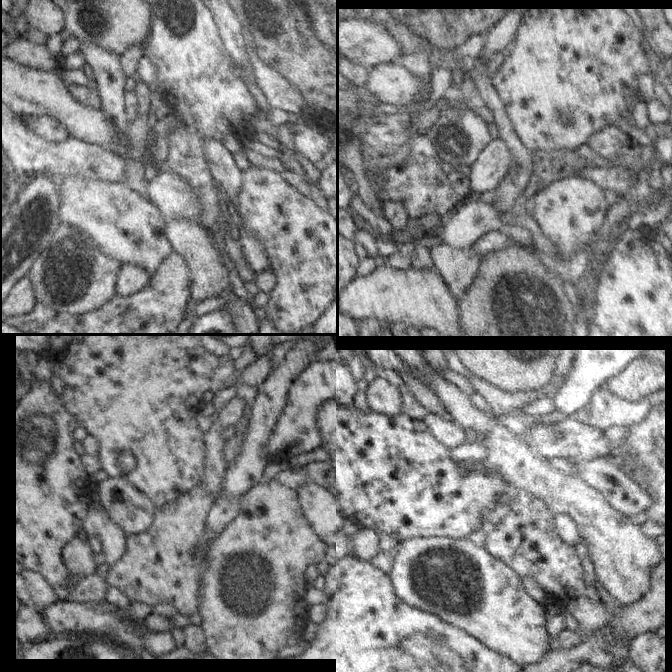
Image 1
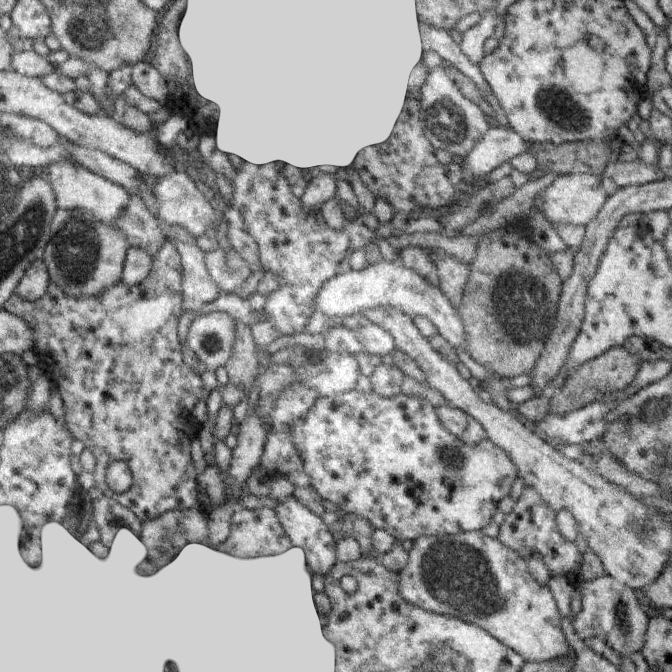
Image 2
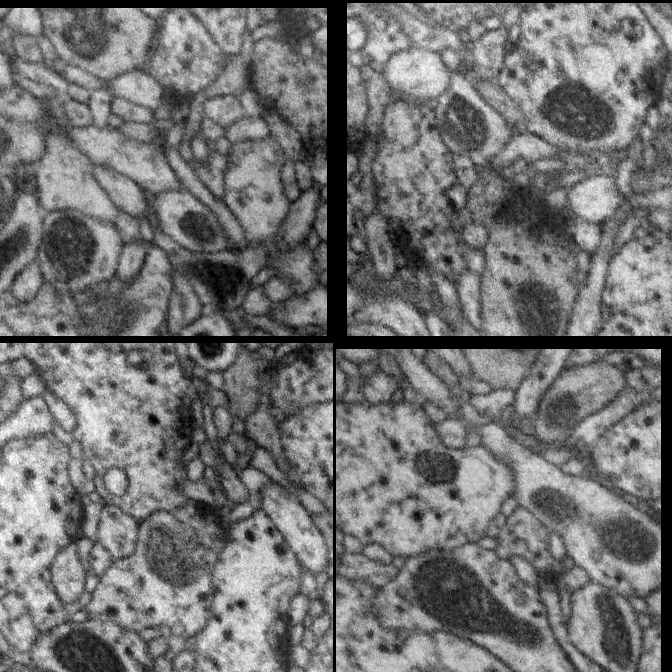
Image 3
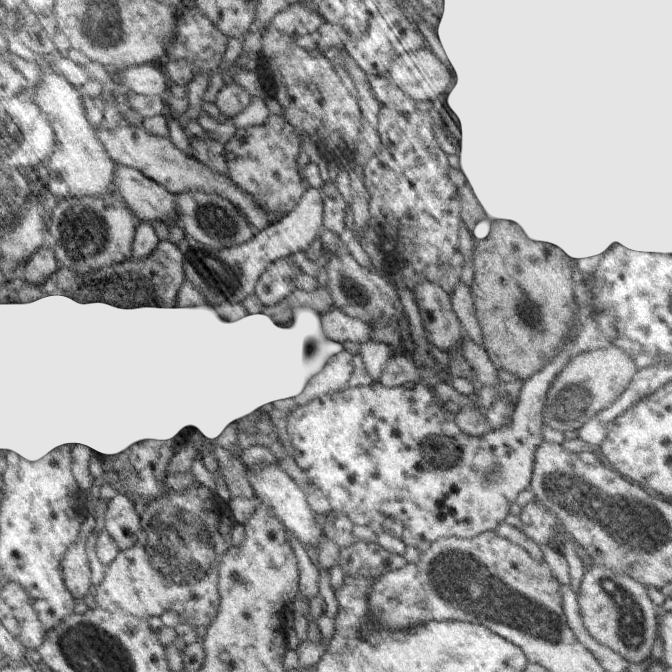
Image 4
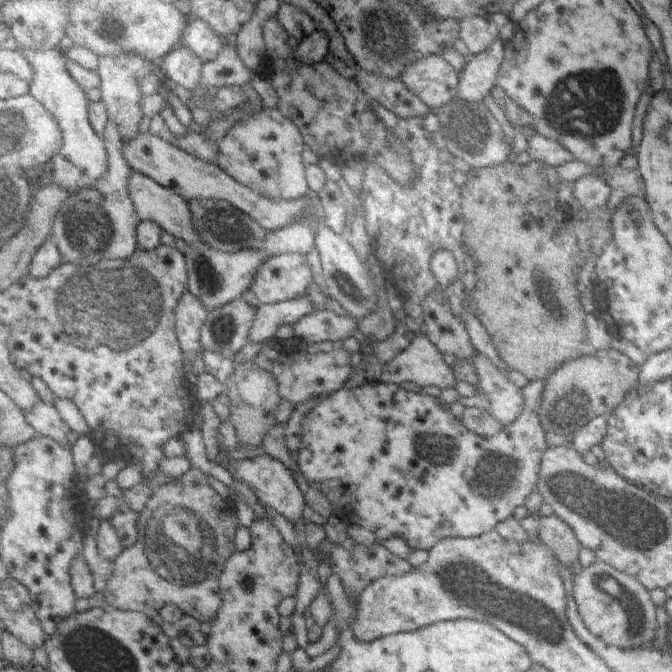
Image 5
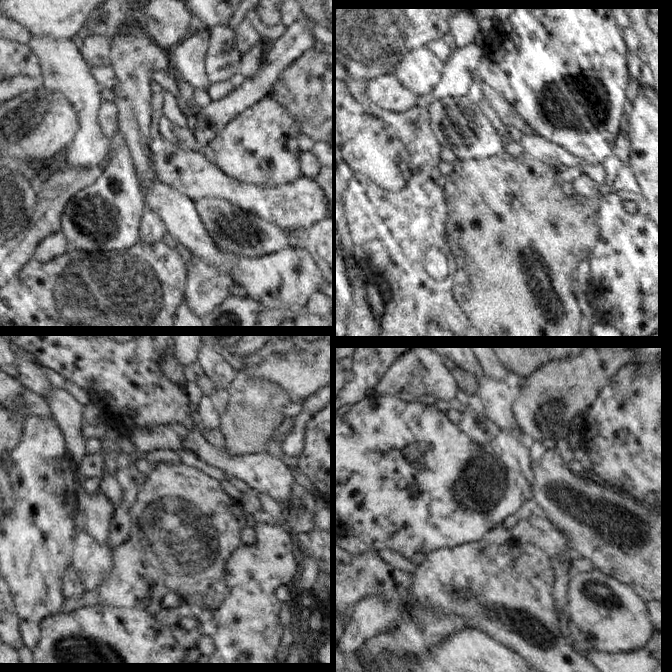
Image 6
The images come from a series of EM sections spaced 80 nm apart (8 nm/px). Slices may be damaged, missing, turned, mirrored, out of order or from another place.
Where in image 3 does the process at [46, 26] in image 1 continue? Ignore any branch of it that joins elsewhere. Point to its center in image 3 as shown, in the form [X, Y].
[24, 17]

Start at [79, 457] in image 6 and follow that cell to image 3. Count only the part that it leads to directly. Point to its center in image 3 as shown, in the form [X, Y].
[33, 418]

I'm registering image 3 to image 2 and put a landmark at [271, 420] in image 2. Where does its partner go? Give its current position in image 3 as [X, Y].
[268, 426]

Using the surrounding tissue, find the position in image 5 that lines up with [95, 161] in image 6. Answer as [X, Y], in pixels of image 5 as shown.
[89, 165]

